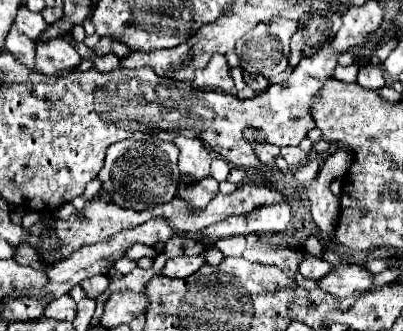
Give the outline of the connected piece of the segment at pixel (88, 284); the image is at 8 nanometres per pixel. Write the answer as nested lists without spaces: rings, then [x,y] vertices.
[[[105,276],[85,278],[85,280],[81,282],[81,286],[83,286],[83,290],[87,292],[87,296],[89,296],[89,298],[97,300],[97,298],[107,290],[107,286],[109,286],[109,278],[105,278]]]

